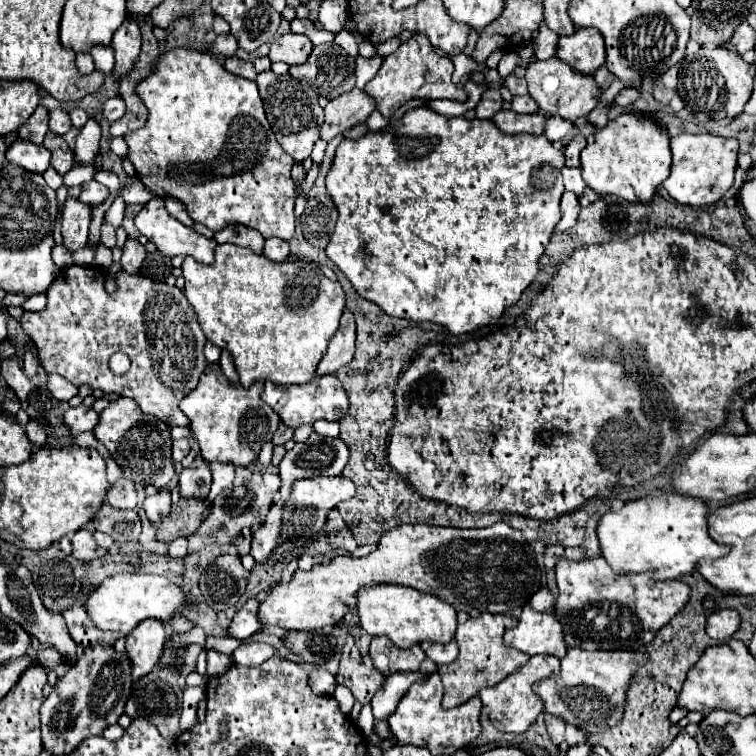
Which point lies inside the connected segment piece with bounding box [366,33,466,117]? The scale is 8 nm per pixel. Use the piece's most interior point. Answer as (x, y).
(415, 70)

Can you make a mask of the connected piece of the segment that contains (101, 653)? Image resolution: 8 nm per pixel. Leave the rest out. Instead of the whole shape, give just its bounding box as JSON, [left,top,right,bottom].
[40,643,132,755]

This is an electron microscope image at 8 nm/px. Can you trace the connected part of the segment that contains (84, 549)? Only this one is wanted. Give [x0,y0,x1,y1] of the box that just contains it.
[72,529,106,561]

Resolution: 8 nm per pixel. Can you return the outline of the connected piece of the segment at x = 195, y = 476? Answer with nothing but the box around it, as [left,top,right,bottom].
[180,455,210,497]

